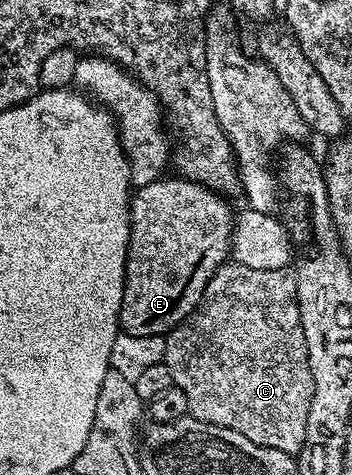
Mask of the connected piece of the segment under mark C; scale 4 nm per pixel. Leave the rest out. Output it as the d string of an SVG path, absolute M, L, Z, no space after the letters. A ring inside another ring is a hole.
M228 261L213 273L213 277L205 285L203 299L197 305L195 312L185 321L178 323L173 330L168 331L167 344L163 354L163 362L166 363L171 382L185 393L189 401L190 418L200 419L213 425L221 425L225 429L233 429L233 433L241 433L241 437L249 437L262 447L277 449L281 453L295 457L305 446L305 429L309 416L310 399L313 397L314 381L310 371L310 361L307 359L307 347L305 333L302 332L301 313L299 312L297 293L295 292L295 277L290 270L284 269L249 269L249 265L241 265L234 261Z

